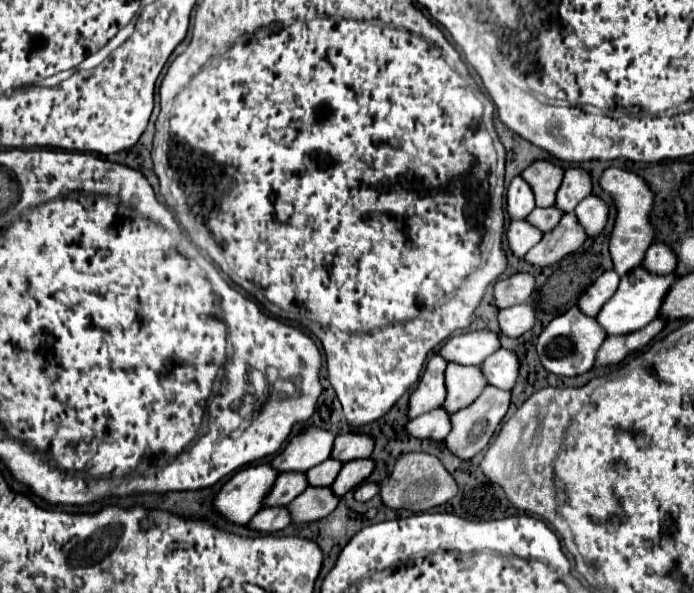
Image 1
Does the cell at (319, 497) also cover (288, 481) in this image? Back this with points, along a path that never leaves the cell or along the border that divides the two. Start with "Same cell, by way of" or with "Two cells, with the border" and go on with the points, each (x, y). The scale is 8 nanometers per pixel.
Two cells, with the border (287, 505), (289, 505), (293, 500), (296, 500), (297, 496), (299, 496), (299, 494), (302, 494), (310, 485)

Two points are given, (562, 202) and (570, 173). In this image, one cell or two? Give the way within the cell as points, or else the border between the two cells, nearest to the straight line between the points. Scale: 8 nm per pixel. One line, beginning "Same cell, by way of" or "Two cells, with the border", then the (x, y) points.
Same cell, by way of (561, 193), (573, 188)

